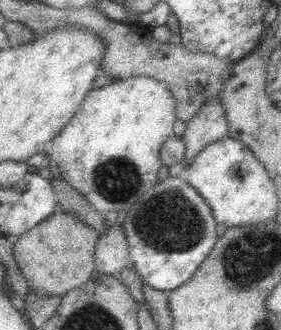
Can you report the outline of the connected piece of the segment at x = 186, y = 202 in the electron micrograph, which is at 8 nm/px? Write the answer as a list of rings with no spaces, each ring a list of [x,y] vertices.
[[[171,175],[155,183],[127,210],[122,227],[130,261],[143,282],[164,292],[185,284],[210,255],[218,239],[207,201],[189,183]]]

